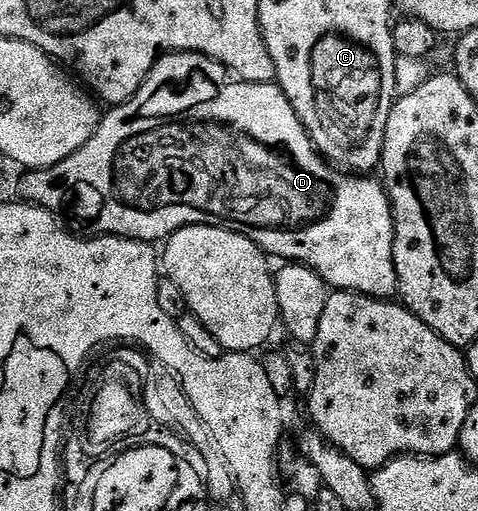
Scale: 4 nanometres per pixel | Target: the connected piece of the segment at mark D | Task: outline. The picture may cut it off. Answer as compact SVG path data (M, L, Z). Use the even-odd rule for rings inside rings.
M168 52L159 56L148 78L131 100L111 107L107 112L110 113L107 116L105 113L99 119L98 128L92 134L92 138L88 138L88 142L84 142L84 146L76 150L76 154L64 158L64 162L60 162L55 168L40 168L25 173L26 177L18 184L23 201L48 209L65 221L71 229L82 234L123 236L129 240L165 242L170 239L173 232L179 232L182 228L190 227L191 224L210 224L213 228L227 228L244 234L244 238L252 238L252 242L256 242L256 246L260 246L263 252L271 257L279 256L279 261L303 264L305 268L311 268L331 289L359 292L365 296L372 296L375 300L388 300L397 293L398 279L394 266L394 215L390 209L390 200L386 196L385 187L377 179L367 178L362 174L354 177L327 163L322 153L314 147L309 132L300 122L296 110L288 102L288 98L277 83L247 84L245 80L231 75L223 64L217 64L215 60L202 56L199 52Z

